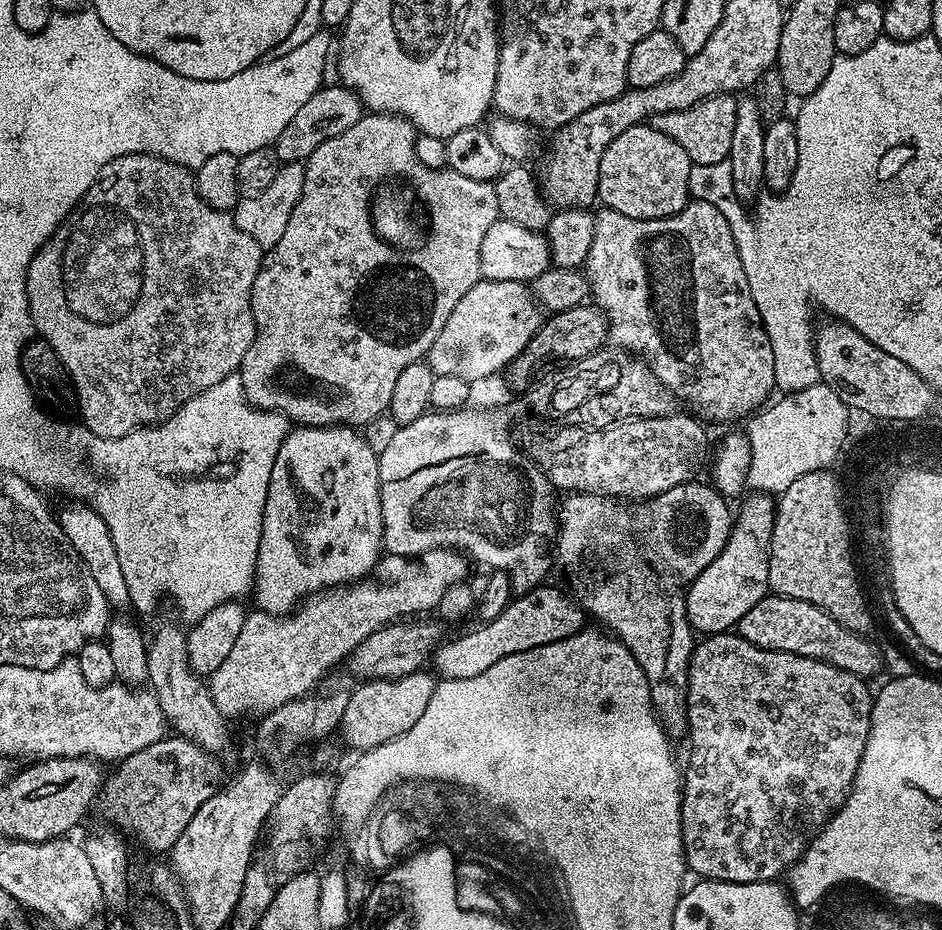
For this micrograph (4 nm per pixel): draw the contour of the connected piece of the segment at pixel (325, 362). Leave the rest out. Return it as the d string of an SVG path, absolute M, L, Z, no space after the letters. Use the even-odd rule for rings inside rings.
M372 112L361 116L358 122L354 122L354 126L350 126L350 130L342 130L342 134L334 134L334 138L330 138L326 142L322 142L322 146L318 146L318 150L314 150L314 154L310 154L307 160L303 161L306 170L306 182L302 190L302 198L298 198L298 206L294 206L294 214L290 214L290 223L286 226L286 230L282 234L282 238L278 238L278 242L267 249L266 255L261 259L260 269L254 278L254 286L252 287L252 313L254 314L254 322L256 323L256 337L250 346L250 350L246 350L246 358L241 362L238 369L240 381L244 386L244 393L250 404L256 408L261 408L264 412L280 412L283 416L288 417L289 421L296 426L307 426L309 428L331 428L333 426L366 426L375 416L383 416L388 412L388 403L394 394L394 386L398 382L398 374L402 374L402 370L406 370L406 366L423 361L427 357L430 346L434 346L434 338L438 338L442 326L446 326L446 318L450 318L454 306L458 306L458 298L462 298L462 294L466 294L466 290L470 290L470 286L474 286L482 279L480 275L480 247L482 246L482 238L486 238L486 230L490 230L490 226L494 226L494 222L501 219L498 210L498 194L493 181L478 182L478 178L465 178L462 174L452 171L451 168L445 166L442 168L431 168L430 166L422 166L422 162L418 158L418 150L416 149L417 138L416 125L409 122L405 116L393 116L390 112ZM348 178L380 178L378 182L372 184L370 192L368 192L368 204L366 204L366 212L368 212L368 226L370 226L370 234L374 236L382 236L392 240L398 248L400 254L408 256L408 262L402 264L382 264L382 262L360 262L360 246L356 248L356 244L346 244L346 240L342 236L336 236L336 224L338 224L338 194L340 200L344 200L344 196L348 198Z

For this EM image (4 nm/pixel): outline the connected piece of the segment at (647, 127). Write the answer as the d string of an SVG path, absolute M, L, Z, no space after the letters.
M651 123L630 126L604 148L602 166L598 166L599 203L639 220L676 216L690 202L688 183L692 165L686 150Z

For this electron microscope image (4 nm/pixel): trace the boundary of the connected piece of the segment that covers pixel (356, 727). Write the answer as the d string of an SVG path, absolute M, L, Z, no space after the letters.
M428 670L411 672L393 680L366 680L357 683L352 689L346 714L342 714L340 728L343 743L349 749L367 750L406 734L406 730L410 730L410 726L422 718L422 710L426 710L426 705L430 703L430 694L434 694L437 683L437 677Z

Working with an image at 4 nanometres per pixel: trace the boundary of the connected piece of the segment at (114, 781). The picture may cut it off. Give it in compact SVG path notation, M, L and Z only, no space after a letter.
M165 735L163 740L154 742L154 746L146 746L146 750L138 750L138 754L130 754L125 760L119 761L116 773L109 775L102 789L102 804L108 811L113 825L128 831L138 843L152 852L171 853L174 842L178 842L178 834L186 830L190 818L198 814L198 806L215 794L220 780L220 764L213 753L185 736Z

